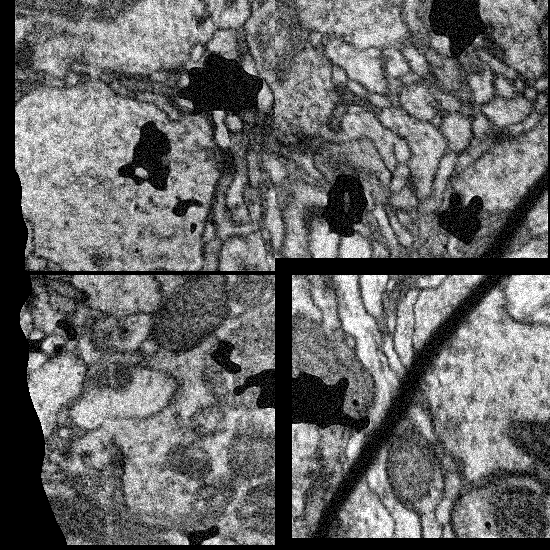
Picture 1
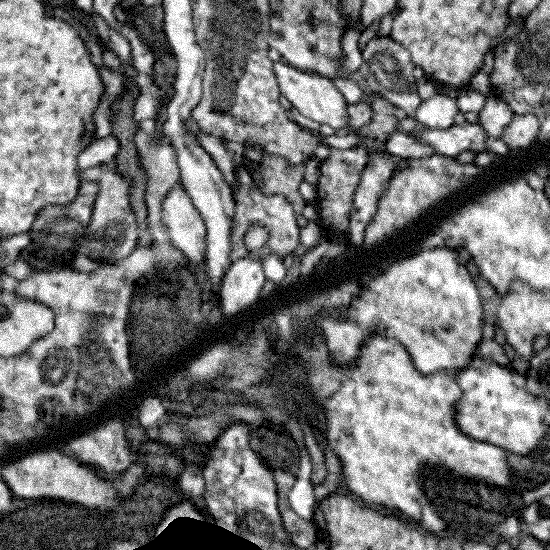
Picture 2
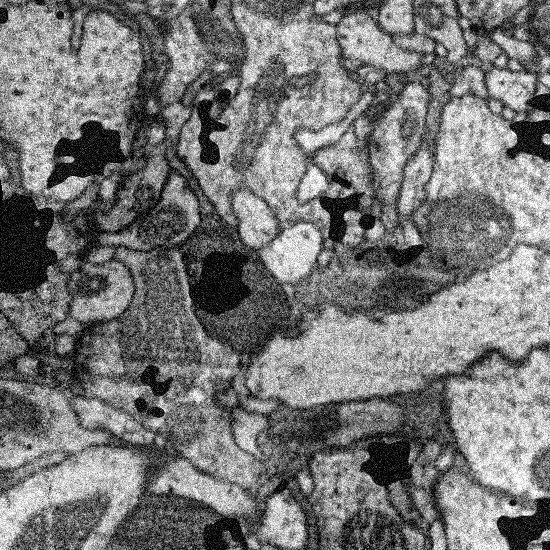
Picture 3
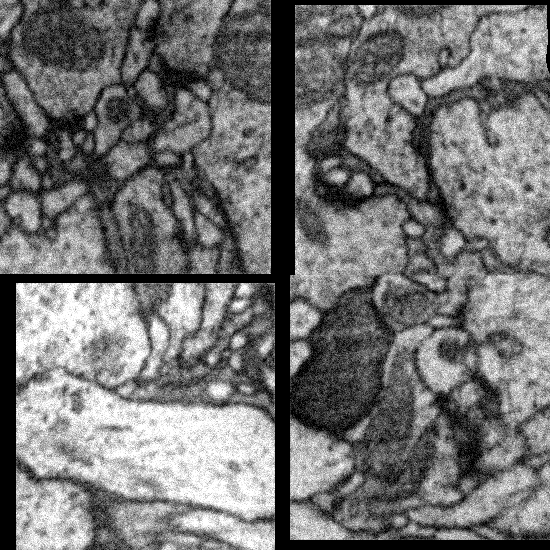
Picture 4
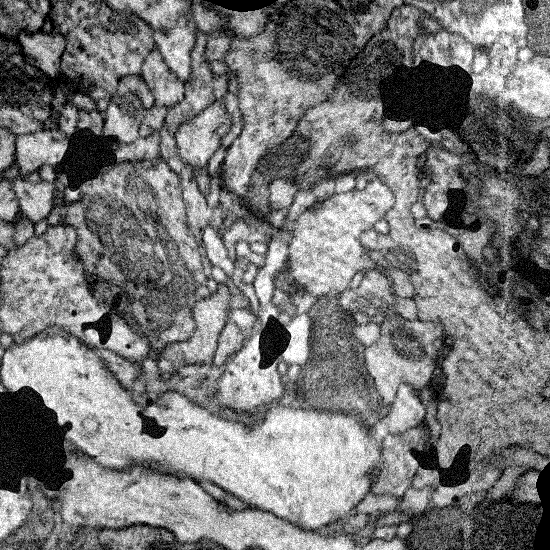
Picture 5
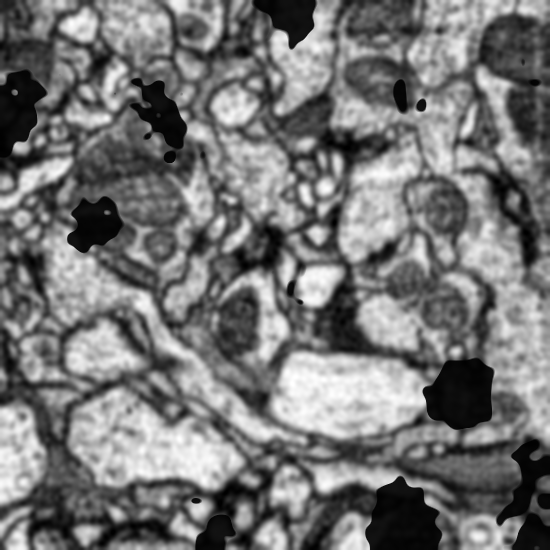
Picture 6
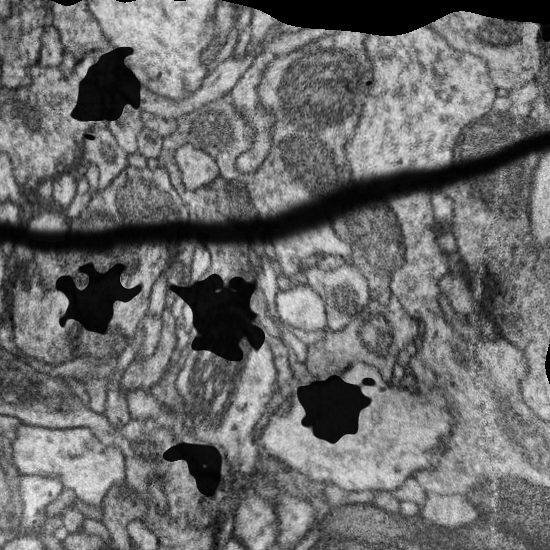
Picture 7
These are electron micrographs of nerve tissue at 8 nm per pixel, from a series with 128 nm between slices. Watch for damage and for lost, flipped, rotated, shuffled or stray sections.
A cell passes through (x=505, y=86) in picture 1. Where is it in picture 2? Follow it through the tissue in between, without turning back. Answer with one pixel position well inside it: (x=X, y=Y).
(x=438, y=113)

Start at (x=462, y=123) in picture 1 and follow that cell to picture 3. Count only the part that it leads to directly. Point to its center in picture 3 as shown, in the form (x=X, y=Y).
(x=418, y=173)

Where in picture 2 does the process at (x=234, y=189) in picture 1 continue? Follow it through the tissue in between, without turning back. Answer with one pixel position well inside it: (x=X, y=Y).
(x=99, y=153)

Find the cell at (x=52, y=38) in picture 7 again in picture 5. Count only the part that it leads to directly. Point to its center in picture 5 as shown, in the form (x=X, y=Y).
(x=43, y=49)

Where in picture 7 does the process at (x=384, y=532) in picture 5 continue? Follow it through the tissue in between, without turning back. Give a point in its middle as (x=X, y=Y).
(x=387, y=502)

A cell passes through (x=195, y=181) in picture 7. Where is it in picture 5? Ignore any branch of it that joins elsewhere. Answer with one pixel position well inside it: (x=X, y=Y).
(x=196, y=141)

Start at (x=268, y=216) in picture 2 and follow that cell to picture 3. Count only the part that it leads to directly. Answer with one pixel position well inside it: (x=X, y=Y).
(x=294, y=77)

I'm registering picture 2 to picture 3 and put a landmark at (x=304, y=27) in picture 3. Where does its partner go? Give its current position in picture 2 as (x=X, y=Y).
(x=253, y=63)

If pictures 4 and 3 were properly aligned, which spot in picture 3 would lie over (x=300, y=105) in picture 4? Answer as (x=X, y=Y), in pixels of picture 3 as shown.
(x=272, y=13)

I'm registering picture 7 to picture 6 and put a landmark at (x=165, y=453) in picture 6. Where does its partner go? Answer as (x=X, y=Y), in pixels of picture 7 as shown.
(x=129, y=486)

